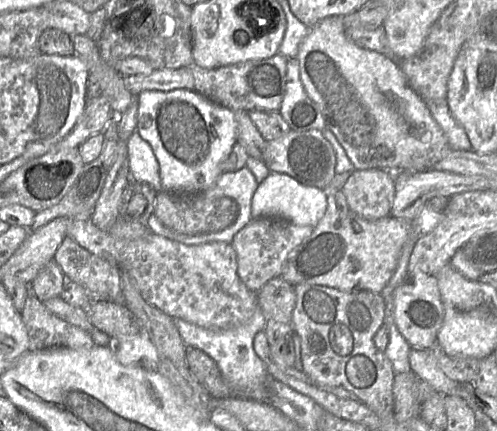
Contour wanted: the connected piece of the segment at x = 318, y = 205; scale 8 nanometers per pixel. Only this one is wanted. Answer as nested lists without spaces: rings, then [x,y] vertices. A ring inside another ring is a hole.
[[[270,173],[255,191],[251,202],[252,219],[279,218],[296,225],[315,227],[327,207],[325,191],[299,183],[289,175]]]

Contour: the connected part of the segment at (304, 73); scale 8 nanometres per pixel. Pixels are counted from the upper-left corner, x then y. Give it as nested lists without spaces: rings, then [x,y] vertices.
[[[329,16],[310,27],[308,33],[300,45],[296,59],[299,62],[300,79],[305,91],[312,101],[314,101],[320,107],[325,117],[326,127],[333,132],[338,142],[345,150],[347,156],[353,164],[353,167],[355,168],[354,170],[379,169],[388,172],[401,172],[410,167],[410,160],[413,159],[417,153],[441,153],[452,150],[448,145],[447,138],[444,135],[441,127],[433,118],[428,104],[409,85],[396,60],[389,55],[384,55],[376,51],[359,47],[347,35],[344,28],[343,16]]]

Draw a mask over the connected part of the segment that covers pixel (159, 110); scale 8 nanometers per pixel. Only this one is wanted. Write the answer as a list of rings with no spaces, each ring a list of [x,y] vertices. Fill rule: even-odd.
[[[189,89],[141,92],[138,95],[136,131],[151,146],[159,163],[161,191],[177,195],[194,195],[213,186],[222,174],[221,164],[237,143],[234,112]]]

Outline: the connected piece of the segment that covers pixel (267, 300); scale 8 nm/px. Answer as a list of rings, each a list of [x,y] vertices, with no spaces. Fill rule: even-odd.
[[[278,276],[260,289],[257,301],[266,320],[290,323],[296,304],[296,292],[293,285]]]

